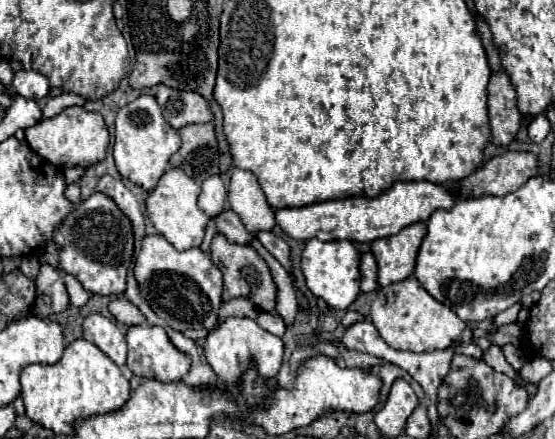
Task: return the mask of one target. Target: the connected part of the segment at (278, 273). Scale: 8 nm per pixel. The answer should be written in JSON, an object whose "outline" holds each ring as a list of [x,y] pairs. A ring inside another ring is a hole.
{"outline":[[[255,238],[251,242],[251,246],[263,256],[263,260],[267,262],[267,266],[271,268],[271,276],[273,276],[273,282],[277,286],[277,312],[279,316],[285,320],[285,324],[289,326],[297,314],[297,296],[295,296],[295,290],[293,290],[293,280],[291,276],[285,272],[285,268],[259,244],[259,240]]]}

